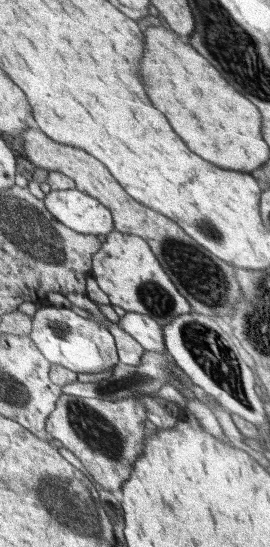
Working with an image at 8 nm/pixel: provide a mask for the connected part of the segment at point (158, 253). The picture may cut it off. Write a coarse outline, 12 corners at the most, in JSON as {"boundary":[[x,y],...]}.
{"boundary":[[29,128],[32,164],[73,178],[141,236],[195,313],[232,319],[236,270],[130,196],[89,152]]}

